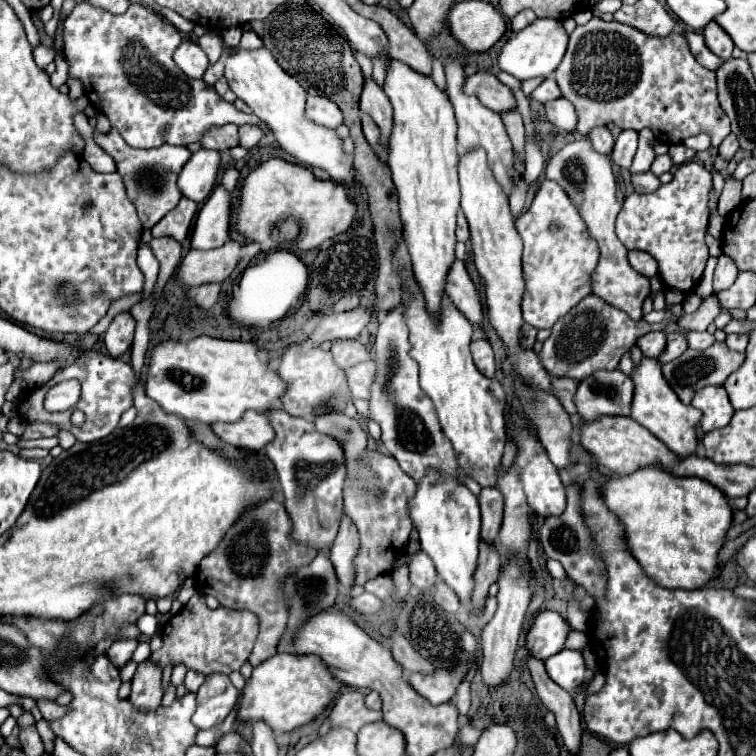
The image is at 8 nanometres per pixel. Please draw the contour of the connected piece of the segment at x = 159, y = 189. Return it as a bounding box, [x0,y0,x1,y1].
[94,128,190,230]

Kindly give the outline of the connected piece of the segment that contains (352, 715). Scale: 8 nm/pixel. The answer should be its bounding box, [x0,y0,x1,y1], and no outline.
[330,690,382,732]

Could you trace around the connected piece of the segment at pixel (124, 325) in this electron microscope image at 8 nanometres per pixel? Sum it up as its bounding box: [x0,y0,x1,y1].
[104,312,136,358]

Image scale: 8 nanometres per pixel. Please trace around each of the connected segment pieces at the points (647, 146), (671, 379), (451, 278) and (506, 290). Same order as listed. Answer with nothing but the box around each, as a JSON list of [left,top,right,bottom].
[[630,128,656,174],[662,342,744,404],[446,260,484,328],[458,148,550,392]]

